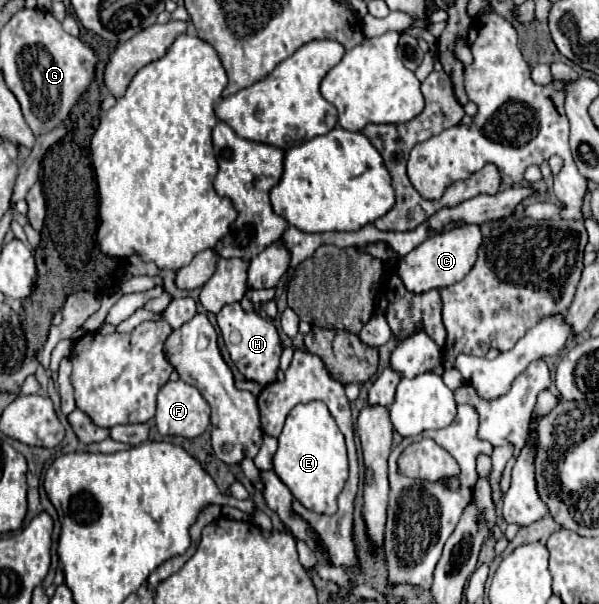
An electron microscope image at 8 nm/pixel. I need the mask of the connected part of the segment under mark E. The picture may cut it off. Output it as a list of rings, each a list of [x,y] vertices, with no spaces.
[[[323,402],[297,404],[279,434],[279,448],[273,456],[273,470],[281,482],[291,490],[291,494],[311,512],[335,514],[337,498],[343,492],[349,474],[347,448],[337,422],[331,418]]]

